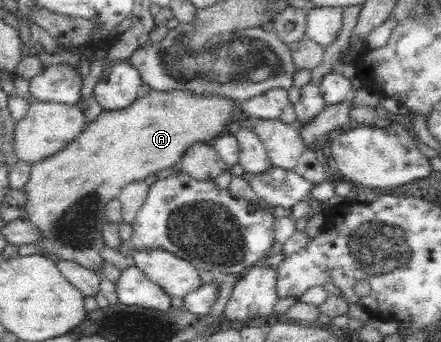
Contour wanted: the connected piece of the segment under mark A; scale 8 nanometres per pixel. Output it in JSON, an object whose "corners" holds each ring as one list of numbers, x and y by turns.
{"corners":[[155,89,150,90,146,96,138,98,134,104,130,104,126,108,120,110,103,111,97,118,84,127,84,130,74,138,66,148,62,148,60,152,42,160,42,162,36,162,32,165,32,173,30,178,24,186,24,192,28,201,23,205,21,210,25,212,24,220,33,224,41,234,39,241,35,244,40,250,41,254,54,254,60,259,77,262,80,266,84,266,87,269,99,272,99,268,102,267,104,260,100,257,100,252,106,250,106,243,104,243,104,237,102,237,102,229,106,223,106,208,108,203,112,199,116,199,120,191,131,182,143,180,150,174,154,175,156,172,168,169,177,163,180,163,184,152,192,146,195,142,210,143,213,144,214,137,225,130,226,125,232,122,232,114,234,114,234,100,222,97,220,95,212,95,212,93,196,93,184,90,170,90,167,92,159,92]]}

